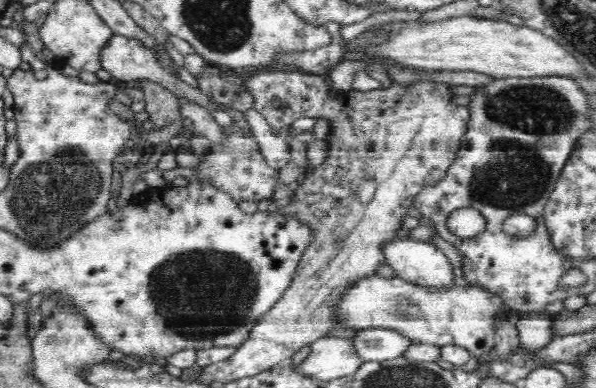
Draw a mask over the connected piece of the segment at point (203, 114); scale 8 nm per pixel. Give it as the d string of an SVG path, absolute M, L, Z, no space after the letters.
M187 96L180 97L180 110L183 117L191 119L194 125L195 135L205 136L210 142L217 141L217 138L222 136L222 128L213 119L211 113L203 104L187 98Z

